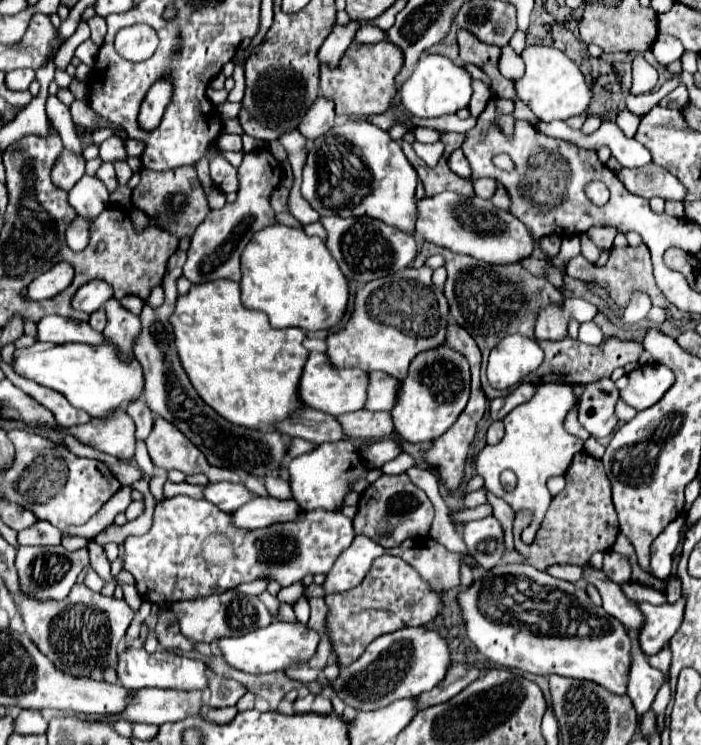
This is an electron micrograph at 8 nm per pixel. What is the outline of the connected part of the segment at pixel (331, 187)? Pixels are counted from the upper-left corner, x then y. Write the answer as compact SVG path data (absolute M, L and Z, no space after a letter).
M346 122L316 138L302 172L302 196L320 216L370 216L410 236L416 234L416 170L388 132L362 122Z

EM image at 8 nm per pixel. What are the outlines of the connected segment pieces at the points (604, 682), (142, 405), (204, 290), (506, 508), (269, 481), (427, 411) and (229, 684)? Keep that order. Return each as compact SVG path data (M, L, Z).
M498 564L458 592L458 606L466 626L468 638L474 642L490 662L542 676L568 676L592 680L614 694L626 694L626 680L630 670L630 638L626 628L614 618L604 614L602 606L592 606L590 596L578 584L558 580L528 564Z
M144 400L132 402L132 404L128 404L126 412L134 420L134 424L136 424L136 440L138 442L146 440L150 430L152 430L152 426L154 426L154 416L152 416L150 408L146 406L146 402Z
M216 280L192 286L186 296L178 296L170 322L174 324L176 348L192 386L202 400L228 422L250 430L260 430L262 424L274 428L274 424L286 420L292 410L304 408L304 402L298 400L298 382L302 378L302 366L310 354L302 344L306 334L300 328L274 330L268 324L266 314L242 306L238 282Z
M485 487L482 488L486 495L487 500L491 503L493 507L493 516L500 522L504 530L504 540L507 550L514 549L514 539L513 539L513 522L515 518L515 513L511 507L501 498L494 496Z
M264 478L264 486L268 490L270 496L276 496L276 498L292 498L290 494L290 488L288 488L288 482L282 480L282 478Z
M448 346L422 352L414 358L408 378L402 380L398 402L392 410L396 432L408 442L426 442L440 438L462 414L470 396L470 370L462 354Z
M212 674L208 682L208 690L212 694L210 706L214 708L224 708L224 706L236 706L236 702L246 694L246 688L232 680L232 678L222 678Z

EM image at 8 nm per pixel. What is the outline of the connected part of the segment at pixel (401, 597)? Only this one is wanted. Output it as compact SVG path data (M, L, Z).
M380 556L370 568L370 576L354 590L326 596L326 634L332 644L332 652L340 668L356 662L366 646L386 632L394 632L404 626L424 626L438 614L438 596L426 588L414 570L398 556Z

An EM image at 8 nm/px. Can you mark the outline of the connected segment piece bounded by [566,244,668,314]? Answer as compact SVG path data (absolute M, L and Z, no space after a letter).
M640 244L636 248L632 246L626 246L626 248L612 248L610 250L610 258L606 262L606 266L596 266L592 262L588 262L582 254L578 254L576 258L572 258L568 264L566 264L566 274L570 278L578 278L586 284L594 284L594 286L600 286L608 292L610 300L616 304L616 310L618 314L622 314L626 310L626 306L630 304L630 298L634 292L644 292L650 296L652 300L652 306L660 306L660 308L668 308L668 302L666 298L662 296L662 292L658 290L656 282L654 282L654 276L652 276L652 262L650 262L650 250Z

